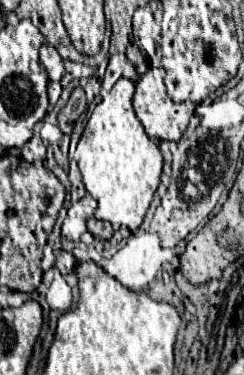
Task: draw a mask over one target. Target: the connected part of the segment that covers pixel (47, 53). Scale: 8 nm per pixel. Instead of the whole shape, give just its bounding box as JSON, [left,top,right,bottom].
[39,45,65,81]

